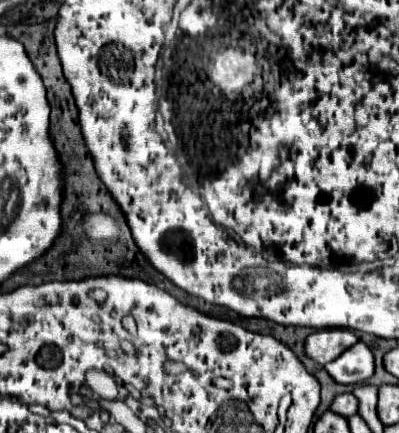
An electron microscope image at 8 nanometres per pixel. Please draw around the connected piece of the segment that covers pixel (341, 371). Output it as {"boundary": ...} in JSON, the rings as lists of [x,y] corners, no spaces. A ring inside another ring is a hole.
{"boundary":[[[364,342],[354,344],[342,356],[324,366],[328,374],[340,384],[360,384],[374,374],[374,354]],[[358,380],[358,382],[350,382]]]}

